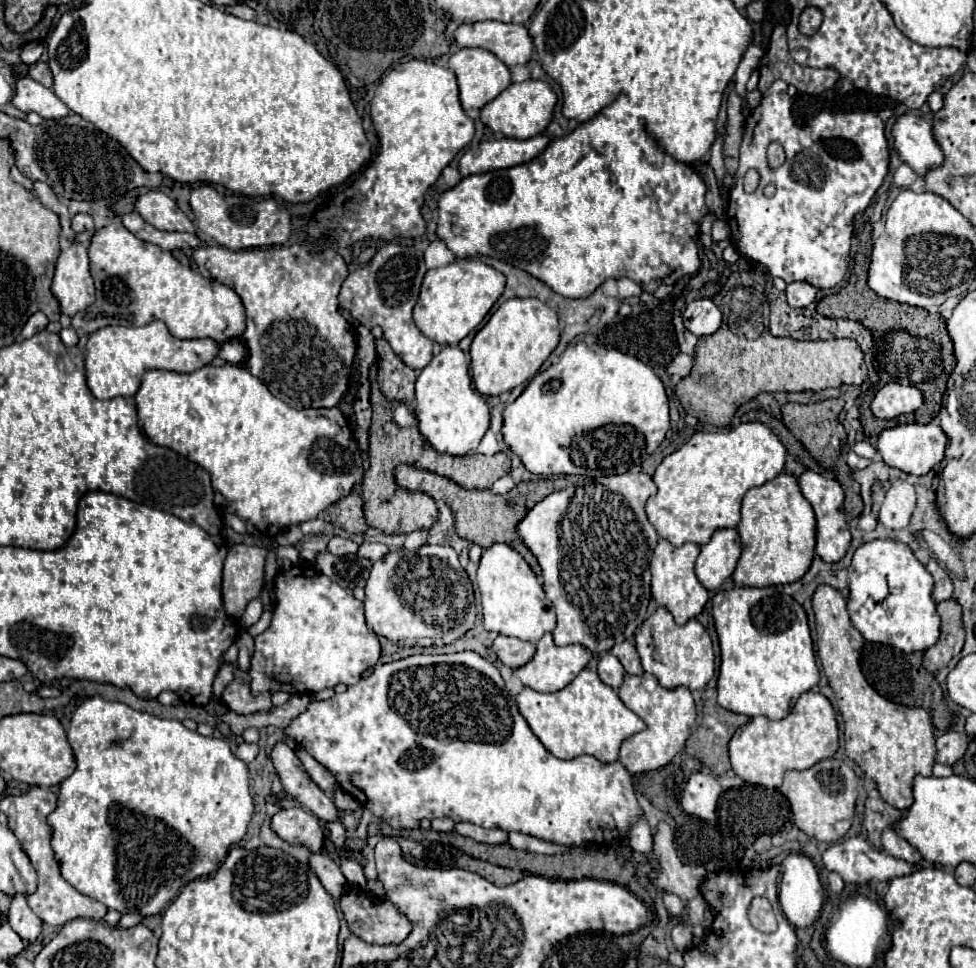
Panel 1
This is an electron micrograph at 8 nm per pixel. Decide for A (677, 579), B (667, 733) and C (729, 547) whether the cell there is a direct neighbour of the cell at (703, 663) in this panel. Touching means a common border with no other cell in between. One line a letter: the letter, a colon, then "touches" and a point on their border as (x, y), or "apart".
A: touches (672, 616)
B: touches (667, 688)
C: apart

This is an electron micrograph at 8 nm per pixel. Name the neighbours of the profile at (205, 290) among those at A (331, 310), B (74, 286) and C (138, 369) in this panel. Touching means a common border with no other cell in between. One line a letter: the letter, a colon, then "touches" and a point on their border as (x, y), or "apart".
A: touches (232, 290)
B: touches (93, 283)
C: touches (170, 331)

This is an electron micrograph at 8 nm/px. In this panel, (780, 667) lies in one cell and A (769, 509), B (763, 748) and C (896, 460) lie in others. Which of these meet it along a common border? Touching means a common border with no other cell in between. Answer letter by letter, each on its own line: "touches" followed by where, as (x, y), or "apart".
A: touches (757, 587)
B: touches (788, 713)
C: apart

